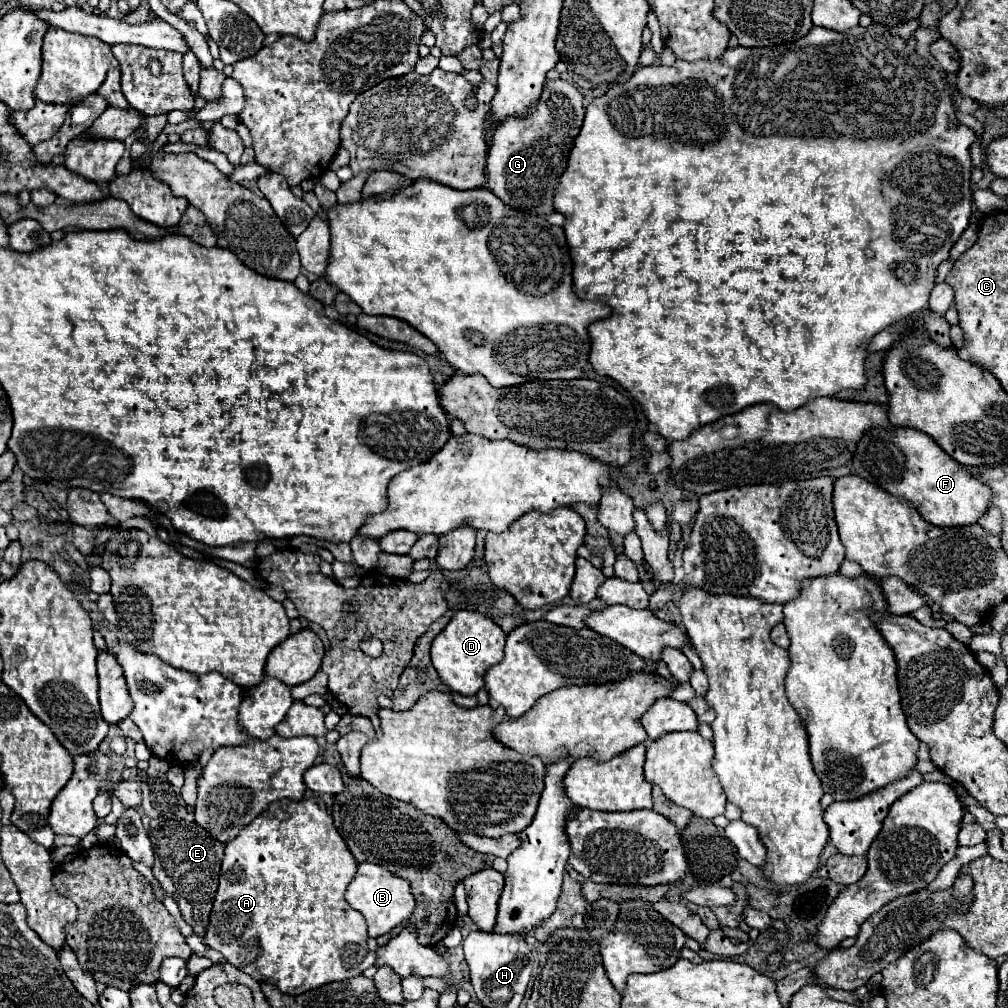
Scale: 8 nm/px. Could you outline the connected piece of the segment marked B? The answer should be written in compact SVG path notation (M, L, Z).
M372 862L358 864L358 872L346 890L346 900L350 902L352 908L356 908L358 912L364 914L364 918L368 922L370 938L378 938L378 936L394 930L404 920L408 920L416 908L416 900L410 892L410 884Z

